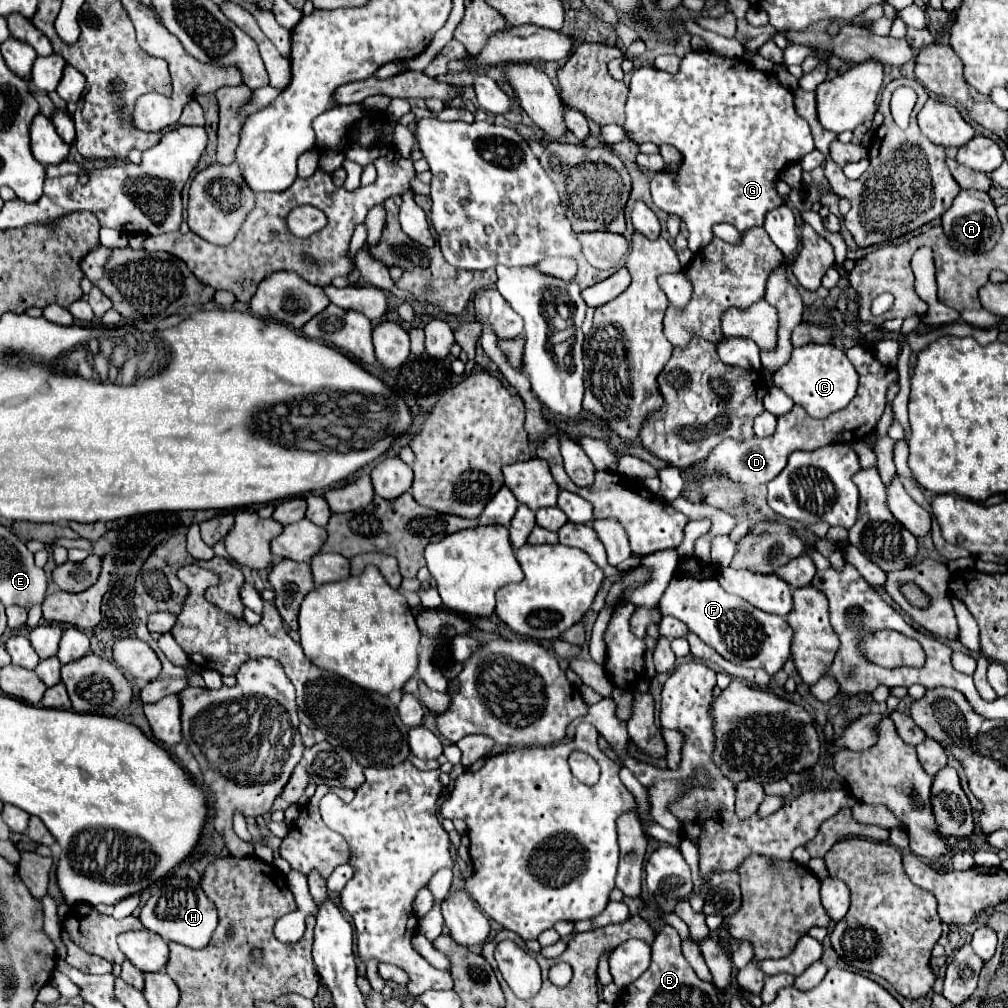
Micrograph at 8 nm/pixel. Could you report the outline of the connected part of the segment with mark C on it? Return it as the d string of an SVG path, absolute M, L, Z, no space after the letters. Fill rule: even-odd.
M805 344L793 348L789 362L773 374L773 380L787 396L793 398L797 406L803 406L809 416L825 418L851 402L859 378L847 354L835 344Z

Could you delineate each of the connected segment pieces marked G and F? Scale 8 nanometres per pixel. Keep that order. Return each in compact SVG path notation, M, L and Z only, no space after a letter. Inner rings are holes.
M693 50L681 58L677 74L661 72L653 66L637 68L629 84L625 128L635 142L671 144L681 152L683 160L675 172L657 172L651 178L651 196L657 208L677 214L687 224L689 250L707 246L713 238L711 228L717 222L731 222L739 232L763 226L765 214L785 204L777 192L781 168L799 162L815 148L809 124L795 112L791 90L773 72L759 72L742 58L727 58L703 50Z
M673 578L665 594L661 596L659 610L663 616L673 616L685 622L691 632L695 632L705 644L715 648L725 660L733 664L747 668L763 668L767 674L773 676L783 668L783 664L791 656L793 630L787 620L775 614L761 612L743 598L727 594L719 586L719 582L715 582L715 578Z

